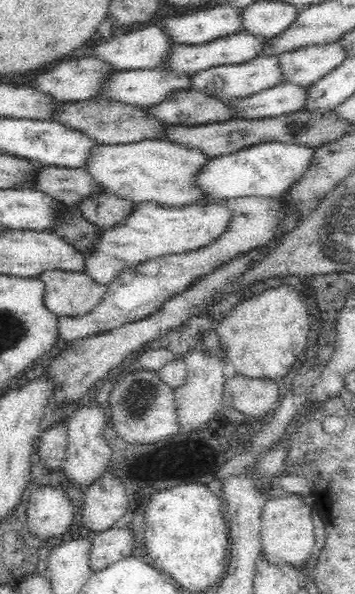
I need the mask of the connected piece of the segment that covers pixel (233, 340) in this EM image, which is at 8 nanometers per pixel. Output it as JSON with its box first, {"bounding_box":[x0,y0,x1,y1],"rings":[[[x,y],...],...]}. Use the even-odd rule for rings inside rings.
{"bounding_box":[216,281,310,382],"rings":[[[294,281],[236,304],[216,331],[229,373],[276,382],[294,366],[300,365],[310,327],[306,312],[306,302]]]}

